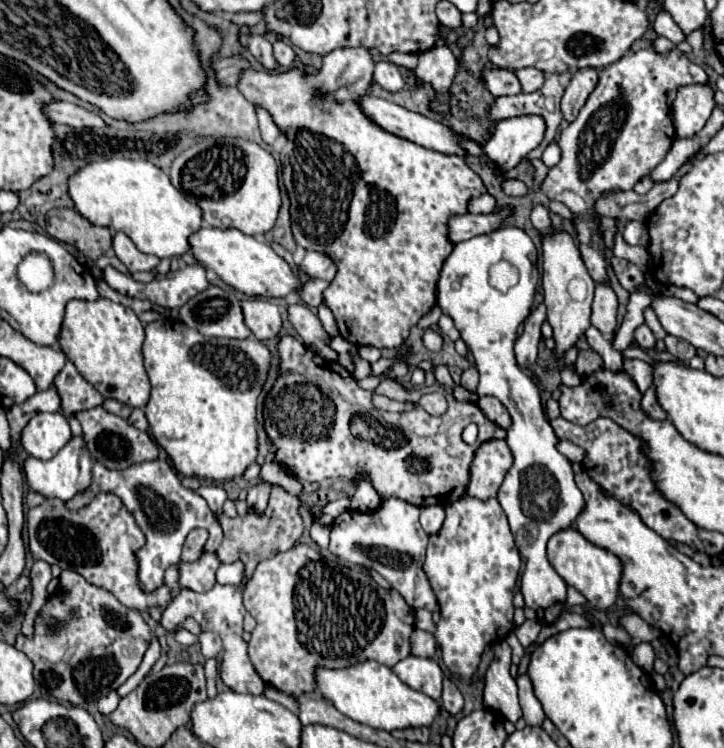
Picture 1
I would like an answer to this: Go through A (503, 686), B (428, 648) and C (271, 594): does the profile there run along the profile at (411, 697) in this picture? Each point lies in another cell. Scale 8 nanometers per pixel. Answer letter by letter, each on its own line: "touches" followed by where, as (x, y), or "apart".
A: apart
B: apart
C: touches (345, 667)

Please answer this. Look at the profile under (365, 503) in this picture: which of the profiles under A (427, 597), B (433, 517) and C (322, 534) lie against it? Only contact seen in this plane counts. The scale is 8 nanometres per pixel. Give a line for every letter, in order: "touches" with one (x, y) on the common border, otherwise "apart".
A: touches (368, 512)
B: apart
C: apart

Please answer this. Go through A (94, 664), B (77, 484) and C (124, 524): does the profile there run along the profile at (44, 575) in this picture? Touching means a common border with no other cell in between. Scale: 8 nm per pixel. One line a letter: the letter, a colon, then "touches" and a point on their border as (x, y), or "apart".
A: touches (34, 622)
B: apart
C: touches (43, 560)

